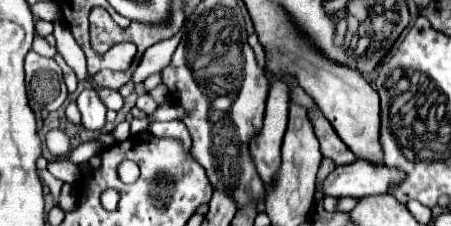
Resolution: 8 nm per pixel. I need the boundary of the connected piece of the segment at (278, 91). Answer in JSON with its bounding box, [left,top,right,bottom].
[250,80,290,186]

